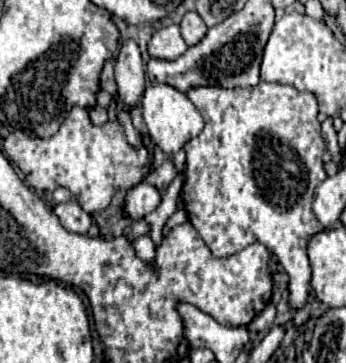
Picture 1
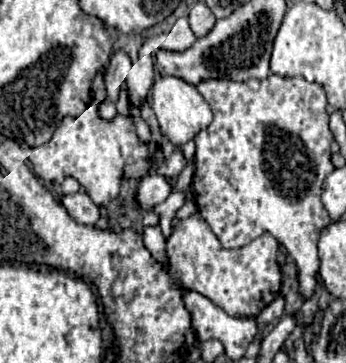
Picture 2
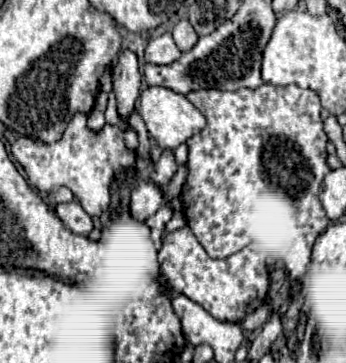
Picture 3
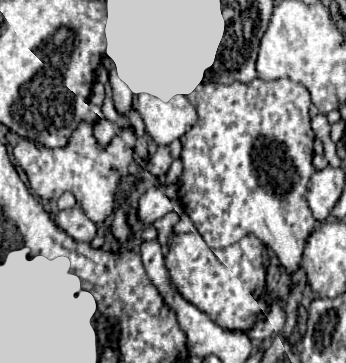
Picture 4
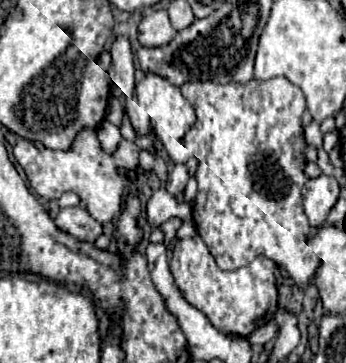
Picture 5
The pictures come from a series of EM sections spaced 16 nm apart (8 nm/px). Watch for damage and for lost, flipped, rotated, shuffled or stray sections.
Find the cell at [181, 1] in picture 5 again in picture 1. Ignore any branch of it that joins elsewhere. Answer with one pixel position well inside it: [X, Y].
[192, 27]

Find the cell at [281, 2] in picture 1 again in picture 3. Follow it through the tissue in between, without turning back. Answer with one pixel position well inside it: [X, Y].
[286, 0]

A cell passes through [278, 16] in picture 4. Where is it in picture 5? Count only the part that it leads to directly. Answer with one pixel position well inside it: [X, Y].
[322, 47]

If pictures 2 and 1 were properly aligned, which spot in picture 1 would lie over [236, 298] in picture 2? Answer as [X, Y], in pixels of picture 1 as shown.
[227, 307]

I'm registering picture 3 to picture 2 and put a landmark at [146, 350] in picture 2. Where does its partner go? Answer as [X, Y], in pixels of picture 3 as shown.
[138, 351]

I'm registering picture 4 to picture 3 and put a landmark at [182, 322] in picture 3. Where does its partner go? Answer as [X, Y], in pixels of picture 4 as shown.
[188, 335]

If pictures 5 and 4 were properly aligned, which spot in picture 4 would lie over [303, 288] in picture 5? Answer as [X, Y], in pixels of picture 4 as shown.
[291, 269]

